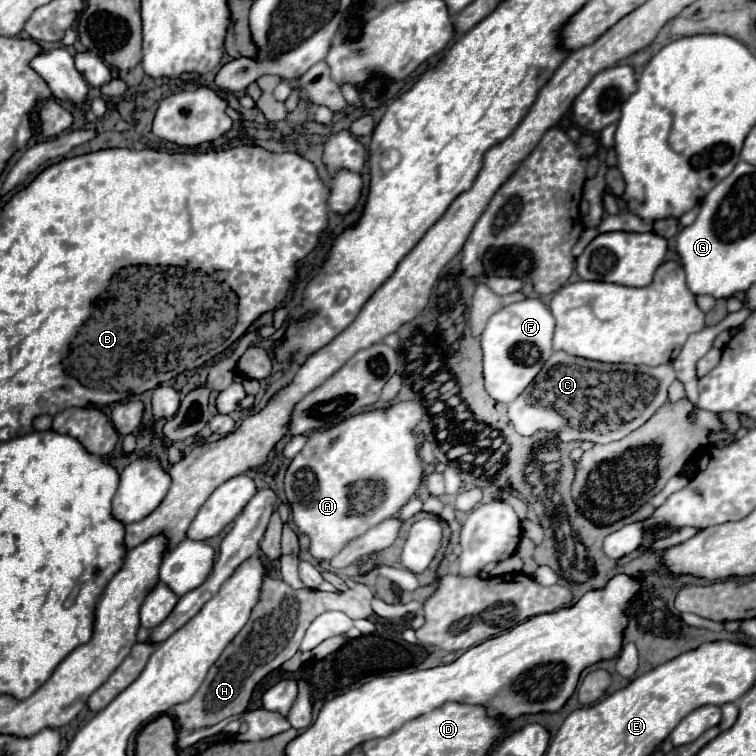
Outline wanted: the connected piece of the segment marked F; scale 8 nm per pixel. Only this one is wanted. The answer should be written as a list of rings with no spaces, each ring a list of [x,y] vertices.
[[[526,298],[498,310],[486,324],[482,332],[482,352],[484,352],[484,382],[488,394],[510,404],[516,400],[524,388],[536,378],[544,362],[552,356],[552,334],[554,316],[540,298]]]

